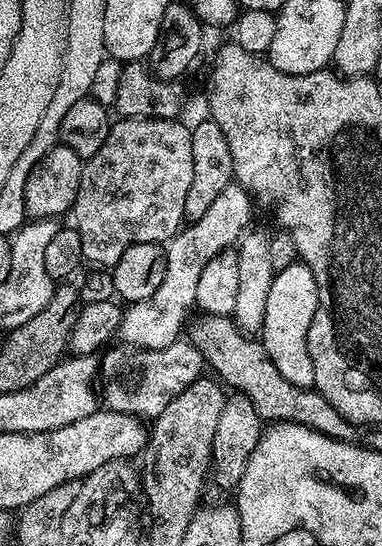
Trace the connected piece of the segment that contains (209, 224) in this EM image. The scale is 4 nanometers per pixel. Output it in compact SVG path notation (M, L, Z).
M231 185L227 189L223 189L223 193L219 197L215 197L211 209L207 209L207 213L203 213L203 217L194 220L192 225L179 230L174 238L169 240L165 247L167 273L163 273L163 282L159 285L159 289L155 289L155 293L151 293L151 297L138 303L130 303L124 308L119 339L125 343L134 343L134 348L142 351L154 351L155 349L167 349L167 345L178 342L182 338L183 326L187 321L185 314L188 313L189 307L191 311L195 304L195 289L199 286L199 277L207 266L207 261L211 261L211 257L215 257L220 251L230 250L246 234L245 226L249 223L249 203L251 204L251 197L243 188Z

